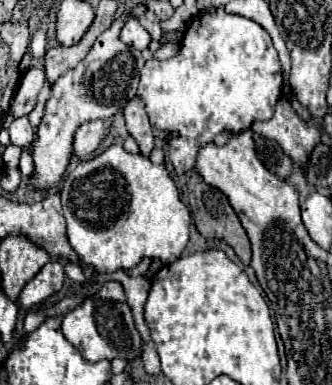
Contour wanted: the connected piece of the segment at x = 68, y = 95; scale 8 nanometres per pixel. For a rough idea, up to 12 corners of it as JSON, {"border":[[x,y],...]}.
{"border":[[118,32],[52,86],[30,186],[60,184],[84,122],[136,96],[144,58]]}

